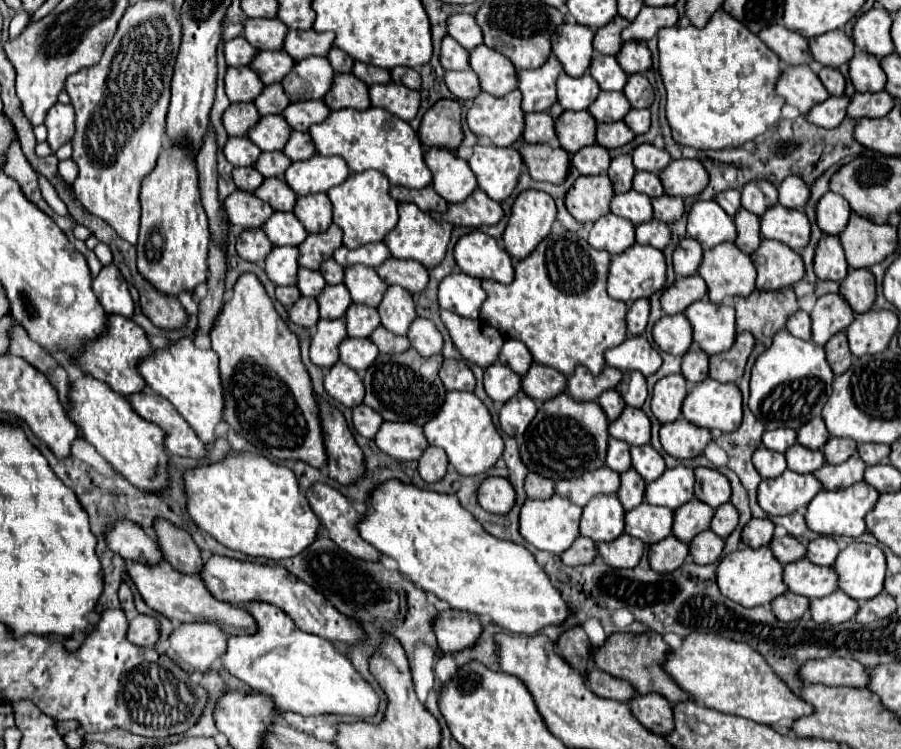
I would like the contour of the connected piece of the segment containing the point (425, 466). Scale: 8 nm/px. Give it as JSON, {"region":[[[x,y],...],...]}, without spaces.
{"region":[[[427,447],[419,459],[417,471],[421,475],[423,481],[427,483],[435,483],[439,479],[443,479],[443,475],[447,473],[447,455],[445,451],[439,451],[435,447]]]}

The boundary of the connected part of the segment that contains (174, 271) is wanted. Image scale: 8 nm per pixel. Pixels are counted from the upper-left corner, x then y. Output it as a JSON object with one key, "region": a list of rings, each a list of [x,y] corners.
{"region":[[[165,151],[161,153],[157,167],[143,179],[141,193],[141,231],[137,241],[137,269],[157,291],[167,297],[179,297],[181,293],[193,293],[197,285],[207,281],[207,253],[209,253],[209,227],[207,215],[199,199],[197,183],[197,165],[183,159],[183,151]]]}

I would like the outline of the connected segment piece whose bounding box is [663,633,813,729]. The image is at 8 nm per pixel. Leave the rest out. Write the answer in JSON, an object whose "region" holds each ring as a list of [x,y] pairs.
{"region":[[[695,633],[683,641],[681,649],[671,651],[663,667],[677,681],[677,685],[691,695],[695,703],[719,713],[745,717],[773,729],[791,728],[797,719],[811,715],[813,711],[813,705],[797,697],[787,687],[787,683],[775,675],[763,655],[747,643]]]}

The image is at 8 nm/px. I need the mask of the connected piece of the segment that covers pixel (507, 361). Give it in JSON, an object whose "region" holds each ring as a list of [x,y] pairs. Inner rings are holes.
{"region":[[[505,339],[501,353],[499,353],[499,363],[511,367],[517,375],[523,375],[523,371],[527,371],[527,367],[531,367],[531,353],[527,351],[527,347],[517,341],[517,339]]]}

